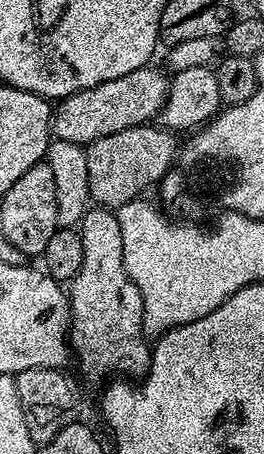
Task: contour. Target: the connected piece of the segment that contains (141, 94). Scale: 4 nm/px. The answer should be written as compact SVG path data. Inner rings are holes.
M153 68L136 69L128 75L119 75L119 79L111 79L60 98L51 113L52 136L56 140L84 147L95 143L95 139L115 135L115 131L150 124L165 105L171 82L168 76L164 77Z

